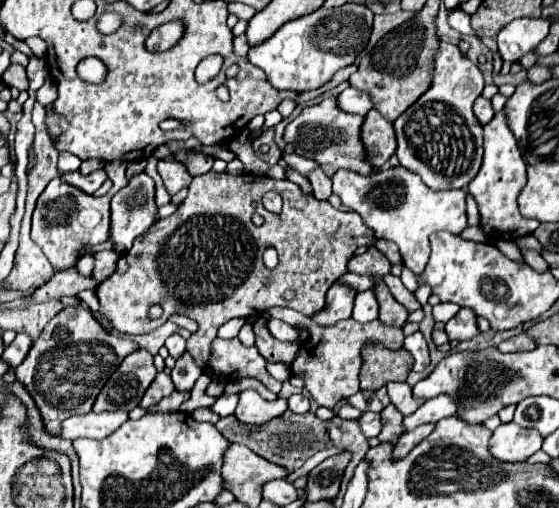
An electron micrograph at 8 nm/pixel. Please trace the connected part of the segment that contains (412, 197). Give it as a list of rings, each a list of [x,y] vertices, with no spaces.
[[[401,166],[379,168],[371,176],[339,170],[333,176],[333,194],[341,198],[343,206],[355,210],[363,222],[373,228],[377,238],[395,242],[403,256],[403,264],[409,266],[415,274],[421,274],[427,264],[431,254],[429,236],[433,232],[445,230],[451,234],[461,234],[463,228],[467,228],[465,190],[433,192],[423,184],[421,176]]]

